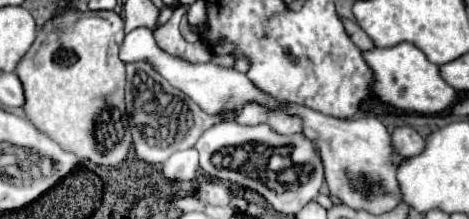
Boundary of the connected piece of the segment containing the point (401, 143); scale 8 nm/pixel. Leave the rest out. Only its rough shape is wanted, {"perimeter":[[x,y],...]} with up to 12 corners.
{"perimeter":[[412,127],[392,131],[398,155],[418,155],[424,137]]}

